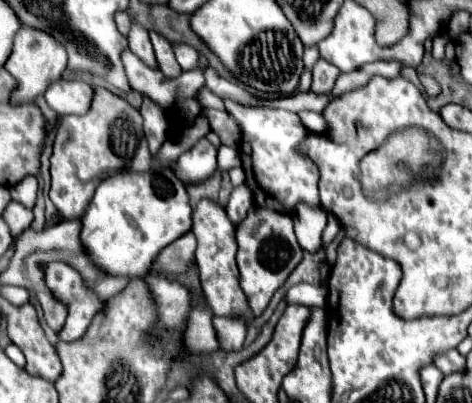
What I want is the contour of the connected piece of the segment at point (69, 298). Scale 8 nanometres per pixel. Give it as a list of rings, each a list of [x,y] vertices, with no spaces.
[[[66,263],[46,265],[46,285],[58,299],[68,303],[68,317],[64,329],[58,331],[58,337],[62,341],[74,341],[82,337],[92,317],[104,307],[104,303],[84,287],[82,277]]]

